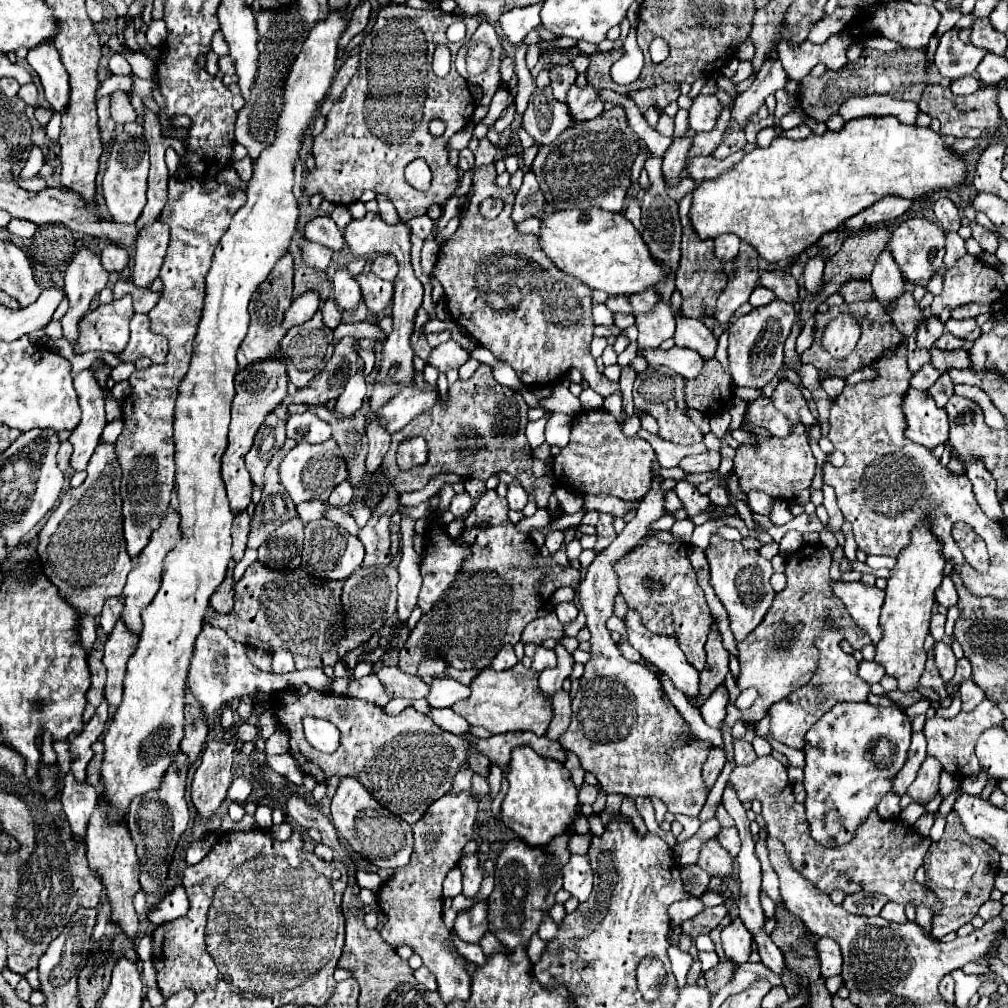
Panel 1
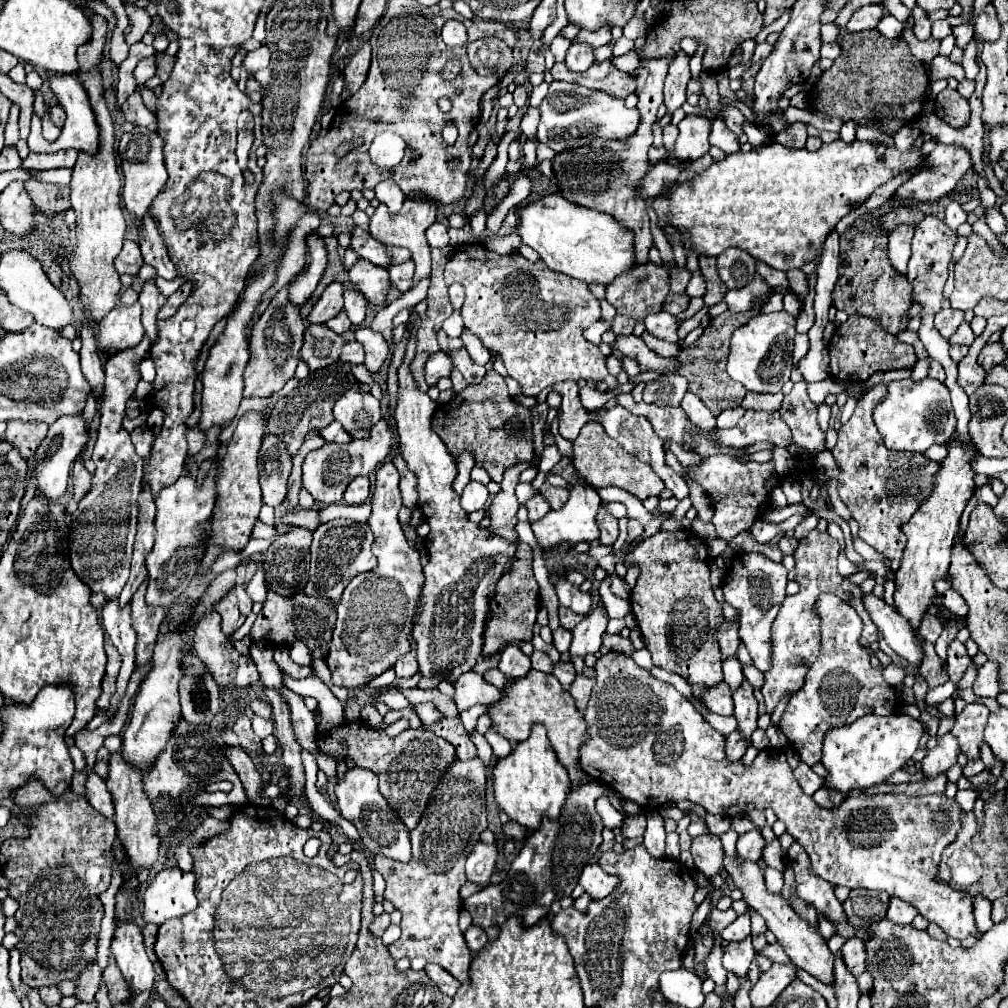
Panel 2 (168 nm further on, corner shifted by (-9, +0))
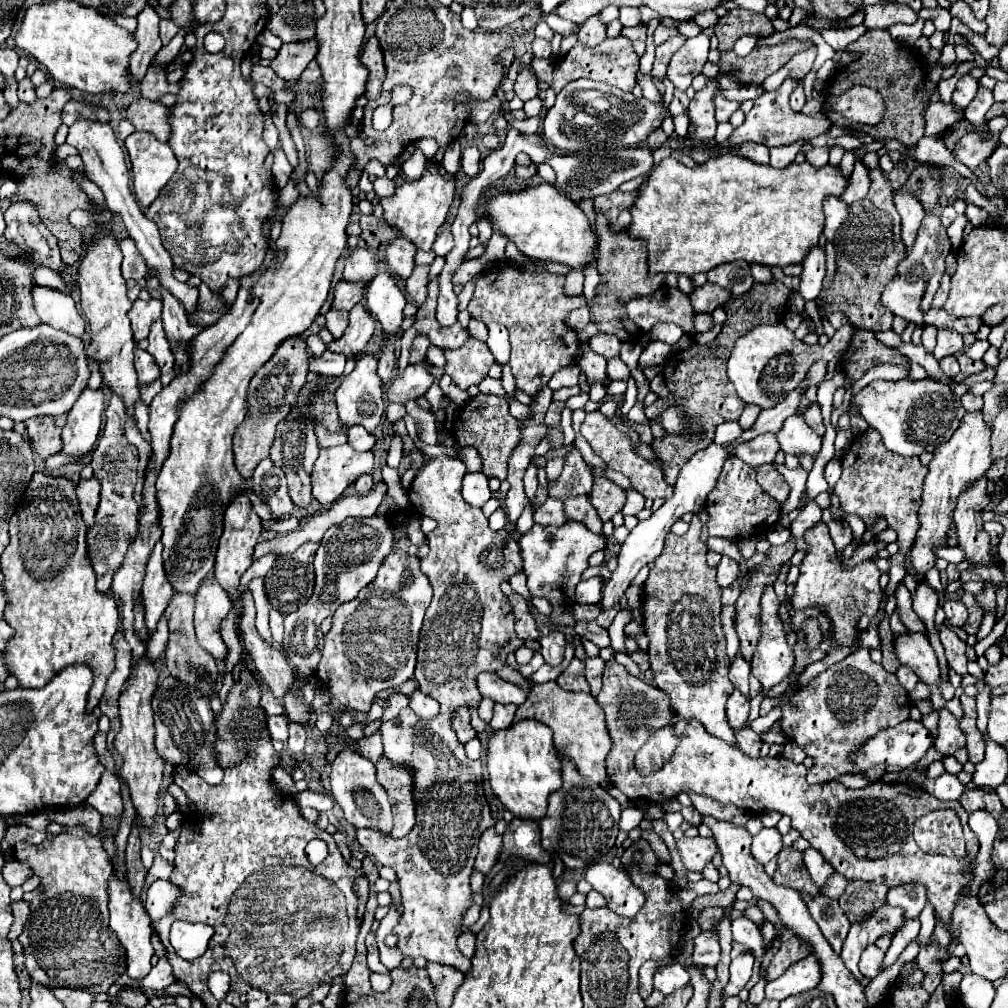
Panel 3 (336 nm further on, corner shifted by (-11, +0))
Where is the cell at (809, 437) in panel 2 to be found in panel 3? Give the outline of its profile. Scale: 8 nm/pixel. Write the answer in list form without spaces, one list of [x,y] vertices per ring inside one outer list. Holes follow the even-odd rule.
[[[812,404],[810,408],[808,408],[808,412],[804,414],[804,420],[806,420],[806,424],[818,434],[818,436],[824,436],[824,422],[822,422],[822,416],[820,416],[820,406],[818,404]]]

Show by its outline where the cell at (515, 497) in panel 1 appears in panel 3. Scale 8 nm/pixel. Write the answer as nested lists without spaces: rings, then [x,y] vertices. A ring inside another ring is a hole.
[[[548,498],[540,510],[534,512],[534,522],[544,524],[544,526],[564,526],[566,524],[566,514],[562,510],[562,502]]]

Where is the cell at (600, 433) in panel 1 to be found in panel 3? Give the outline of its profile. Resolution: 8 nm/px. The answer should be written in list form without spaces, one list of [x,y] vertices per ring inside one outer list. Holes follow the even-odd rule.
[[[594,410],[594,412],[588,412],[588,414],[586,414],[586,420],[582,422],[580,434],[588,440],[588,444],[594,448],[594,452],[596,452],[600,458],[604,458],[604,462],[608,464],[608,468],[618,470],[618,472],[622,472],[624,476],[628,476],[630,482],[632,482],[632,486],[634,486],[634,490],[638,490],[644,498],[652,498],[652,500],[654,500],[654,498],[670,498],[670,496],[672,496],[672,488],[664,482],[662,470],[660,470],[654,462],[642,458],[642,456],[636,452],[636,446],[632,444],[630,436],[628,436],[626,432],[618,430],[608,418],[604,418],[600,410]]]

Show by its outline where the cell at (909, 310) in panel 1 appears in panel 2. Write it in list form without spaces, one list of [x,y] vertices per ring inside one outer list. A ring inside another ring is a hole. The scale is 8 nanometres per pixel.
[[[872,214],[858,218],[842,236],[840,236],[840,278],[836,282],[832,300],[838,310],[846,314],[864,314],[876,318],[886,332],[898,334],[906,330],[910,318],[908,310],[914,304],[912,286],[904,276],[894,274],[890,260],[886,258],[888,236],[880,228],[880,220]]]

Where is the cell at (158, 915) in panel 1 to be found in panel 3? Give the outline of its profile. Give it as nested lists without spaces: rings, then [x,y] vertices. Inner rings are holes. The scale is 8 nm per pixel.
[[[156,880],[150,884],[150,888],[146,892],[144,908],[150,914],[152,922],[160,920],[162,916],[166,916],[172,910],[178,894],[180,894],[180,890],[176,886],[172,886],[170,880]]]

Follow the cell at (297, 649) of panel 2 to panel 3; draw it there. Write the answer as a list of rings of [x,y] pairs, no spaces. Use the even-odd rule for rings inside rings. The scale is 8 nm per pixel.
[[[370,516],[370,518],[346,518],[342,524],[332,526],[316,552],[314,568],[316,568],[316,586],[312,598],[300,606],[296,612],[284,618],[284,652],[286,658],[294,664],[296,672],[312,676],[316,672],[316,662],[320,660],[320,650],[324,646],[324,634],[320,624],[326,616],[332,616],[336,608],[344,602],[356,598],[356,594],[368,586],[374,578],[378,568],[382,566],[384,558],[394,548],[394,532],[388,526],[386,518]]]

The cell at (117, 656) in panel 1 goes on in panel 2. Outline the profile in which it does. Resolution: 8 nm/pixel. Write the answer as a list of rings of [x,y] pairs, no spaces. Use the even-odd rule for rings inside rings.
[[[146,582],[134,594],[130,608],[132,608],[132,628],[136,630],[136,666],[144,666],[152,658],[154,638],[158,634],[158,626],[164,620],[164,610],[154,610],[144,602]]]

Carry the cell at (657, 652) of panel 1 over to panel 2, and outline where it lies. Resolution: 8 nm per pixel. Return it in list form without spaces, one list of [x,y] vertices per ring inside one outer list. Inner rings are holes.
[[[722,682],[718,686],[710,686],[702,692],[702,702],[704,706],[708,706],[712,712],[722,714],[722,716],[730,716],[734,712],[734,704],[732,704],[732,692],[730,688]]]

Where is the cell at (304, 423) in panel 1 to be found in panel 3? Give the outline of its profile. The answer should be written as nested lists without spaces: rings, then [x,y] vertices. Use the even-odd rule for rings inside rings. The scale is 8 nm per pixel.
[[[350,426],[348,430],[348,442],[354,450],[372,450],[376,444],[376,436],[368,434],[362,426]]]

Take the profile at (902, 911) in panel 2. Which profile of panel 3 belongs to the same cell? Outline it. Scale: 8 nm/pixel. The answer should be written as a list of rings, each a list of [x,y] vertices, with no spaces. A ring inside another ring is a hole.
[[[920,882],[900,884],[888,890],[888,904],[900,906],[906,910],[906,918],[918,918],[926,904],[926,888]]]

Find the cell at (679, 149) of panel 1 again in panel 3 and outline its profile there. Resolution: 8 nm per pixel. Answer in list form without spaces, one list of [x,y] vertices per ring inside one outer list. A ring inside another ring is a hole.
[[[708,80],[702,90],[690,100],[690,120],[696,130],[690,134],[692,142],[712,142],[716,134],[716,118],[714,118],[714,96],[722,90],[716,80]]]

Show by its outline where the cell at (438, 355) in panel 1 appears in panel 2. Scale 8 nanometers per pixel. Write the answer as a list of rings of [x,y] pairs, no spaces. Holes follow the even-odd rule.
[[[446,352],[432,354],[428,358],[428,362],[426,362],[426,382],[430,386],[434,386],[438,382],[438,378],[450,376],[452,368],[454,368],[454,362],[452,362],[452,358]]]

